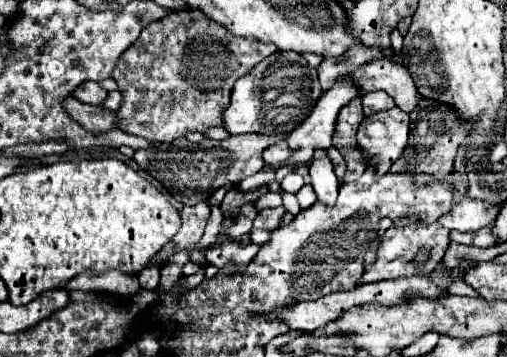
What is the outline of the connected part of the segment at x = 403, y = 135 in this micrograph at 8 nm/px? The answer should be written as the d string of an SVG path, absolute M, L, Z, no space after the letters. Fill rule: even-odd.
M398 107L384 113L366 117L358 127L358 147L368 155L370 165L378 167L378 173L386 173L390 165L406 149L410 133L410 117Z

